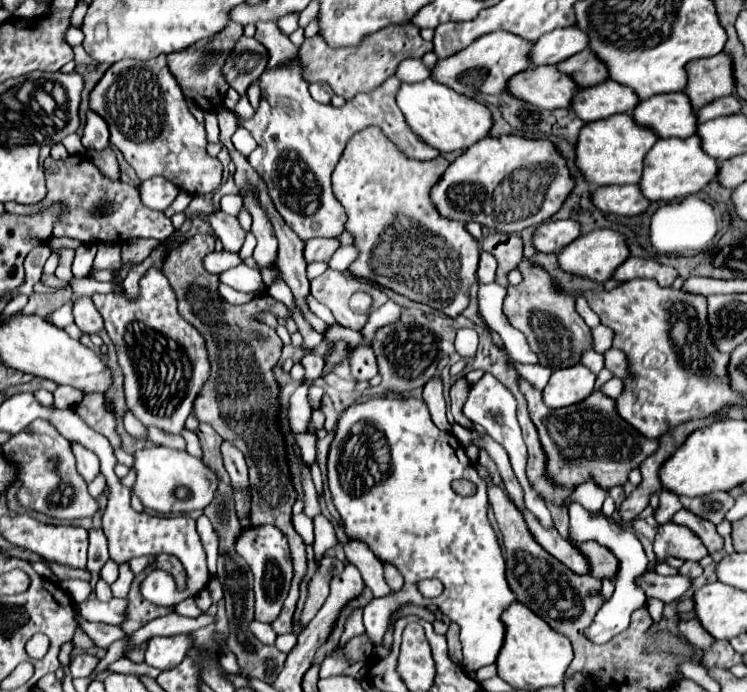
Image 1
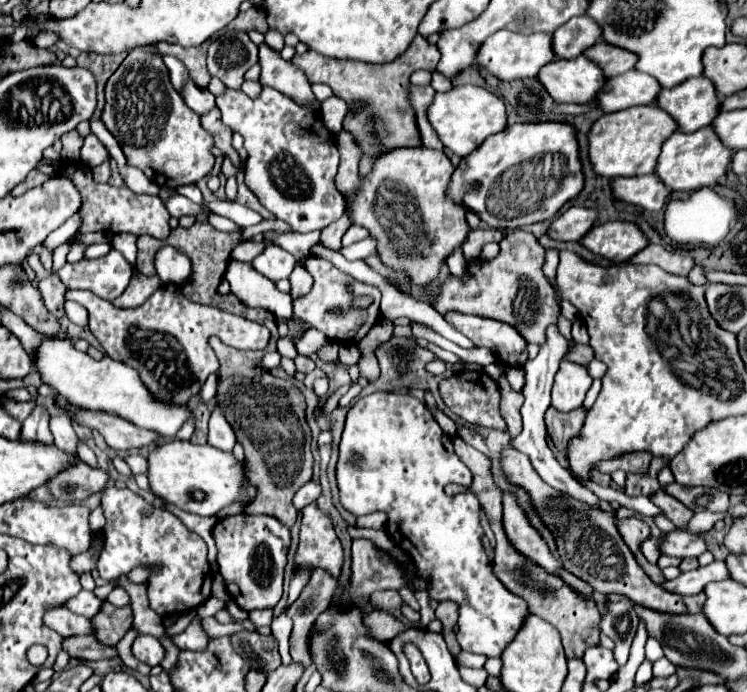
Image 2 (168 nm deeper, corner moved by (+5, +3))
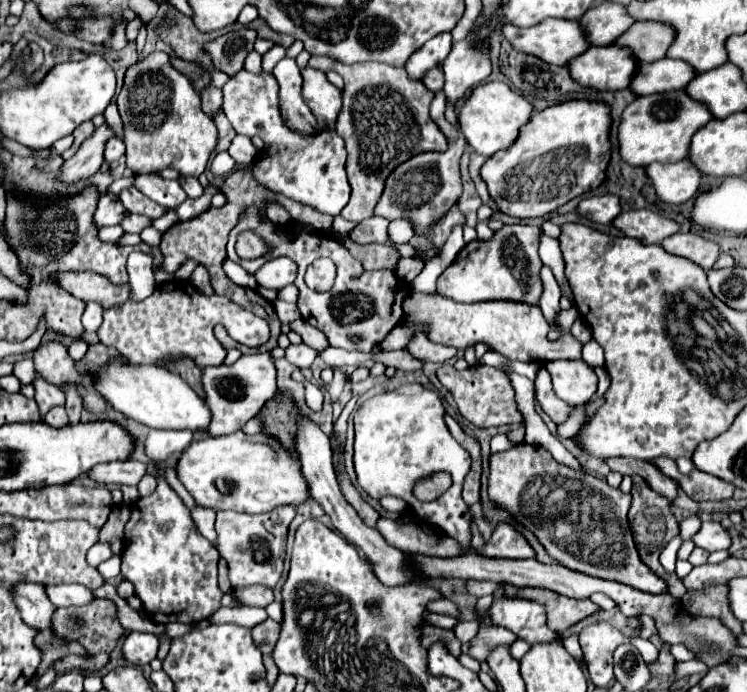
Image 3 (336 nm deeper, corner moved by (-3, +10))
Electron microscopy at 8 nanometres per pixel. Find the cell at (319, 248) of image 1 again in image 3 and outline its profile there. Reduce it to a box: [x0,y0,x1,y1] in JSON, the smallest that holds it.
[310,55,448,223]

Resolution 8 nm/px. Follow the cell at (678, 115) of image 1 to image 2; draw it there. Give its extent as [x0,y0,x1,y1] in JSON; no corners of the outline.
[658,76,720,132]

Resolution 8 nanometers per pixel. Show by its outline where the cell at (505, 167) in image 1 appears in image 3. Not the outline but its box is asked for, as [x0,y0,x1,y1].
[480,101,610,219]

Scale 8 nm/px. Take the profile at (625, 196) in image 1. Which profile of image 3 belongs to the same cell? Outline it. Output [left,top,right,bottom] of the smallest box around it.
[644,159,702,205]

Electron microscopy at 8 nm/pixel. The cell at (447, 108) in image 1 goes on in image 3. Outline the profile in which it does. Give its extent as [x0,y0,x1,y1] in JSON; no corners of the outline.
[458,81,534,157]

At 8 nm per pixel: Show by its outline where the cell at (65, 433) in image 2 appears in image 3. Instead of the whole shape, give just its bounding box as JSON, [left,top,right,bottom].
[46,407,70,427]

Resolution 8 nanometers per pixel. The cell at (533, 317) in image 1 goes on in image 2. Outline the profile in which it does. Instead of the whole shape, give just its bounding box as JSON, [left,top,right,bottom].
[434,230,560,344]

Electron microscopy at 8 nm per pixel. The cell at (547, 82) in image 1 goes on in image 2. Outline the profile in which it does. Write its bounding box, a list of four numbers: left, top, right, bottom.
[538,56,608,104]

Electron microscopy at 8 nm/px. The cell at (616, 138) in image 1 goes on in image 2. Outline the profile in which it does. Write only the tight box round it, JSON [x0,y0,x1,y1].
[590,104,678,178]

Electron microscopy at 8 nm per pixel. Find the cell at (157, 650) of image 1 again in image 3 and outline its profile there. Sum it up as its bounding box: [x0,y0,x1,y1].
[124,631,160,665]

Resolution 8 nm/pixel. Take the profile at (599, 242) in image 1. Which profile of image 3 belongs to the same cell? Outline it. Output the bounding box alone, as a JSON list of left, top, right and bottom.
[612,209,680,245]

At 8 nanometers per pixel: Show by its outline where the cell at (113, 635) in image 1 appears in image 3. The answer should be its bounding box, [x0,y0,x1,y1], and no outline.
[16,583,56,629]

